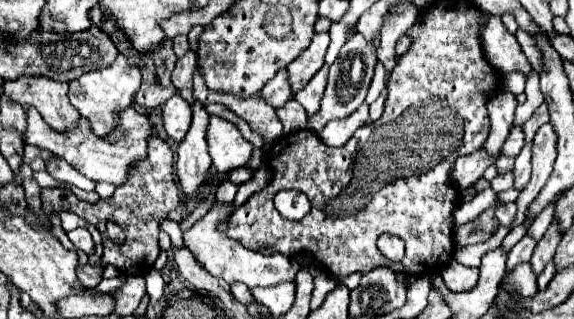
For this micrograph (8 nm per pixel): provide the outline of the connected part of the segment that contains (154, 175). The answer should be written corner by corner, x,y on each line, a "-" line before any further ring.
149,136
147,138
149,146
147,146
147,158
145,160
137,160
129,166
129,176
125,178
125,182
121,186
117,186
115,194
111,198
101,198
95,204
79,200
71,190
65,188
43,188
41,190
41,210
45,214
51,212
73,212
81,218
85,218
89,224
93,224
95,228
99,228
101,234
105,234
105,222
107,220
115,220
123,232
127,234
127,240
123,246
117,246
115,242
111,242
109,238
103,236
103,256
101,262
91,266
85,266
87,276
79,276
79,282
83,286
97,286
103,280
103,268
107,264
115,266
117,270
121,270
123,274
131,276
131,274
145,274
153,268
153,262
159,256
159,220
167,218
169,210
177,210
181,206
180,189
175,184
175,176
173,176
173,152
169,148
169,144
159,138
159,136

